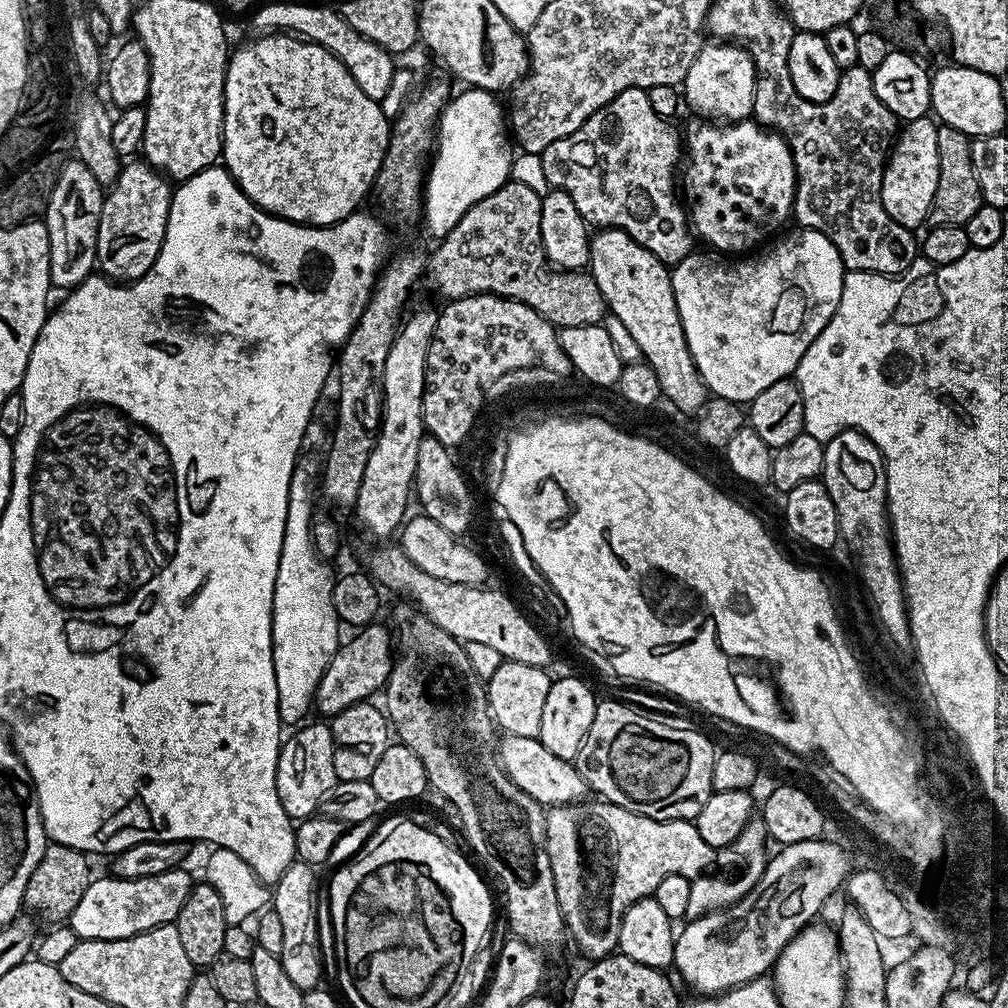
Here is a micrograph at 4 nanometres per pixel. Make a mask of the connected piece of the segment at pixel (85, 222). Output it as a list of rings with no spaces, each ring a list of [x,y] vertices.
[[[79,158],[64,163],[58,174],[58,182],[54,182],[48,209],[42,213],[42,223],[48,227],[50,238],[50,274],[57,289],[77,288],[87,276],[93,275],[97,267],[98,222],[102,218],[105,195],[98,178],[86,170]]]

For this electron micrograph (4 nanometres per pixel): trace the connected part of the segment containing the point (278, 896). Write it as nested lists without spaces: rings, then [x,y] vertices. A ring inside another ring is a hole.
[[[292,863],[275,884],[270,901],[271,911],[276,912],[282,921],[282,950],[279,955],[282,970],[286,970],[294,986],[305,990],[321,987],[320,975],[324,972],[324,964],[320,961],[320,928],[316,925],[316,872],[317,869],[311,864]]]

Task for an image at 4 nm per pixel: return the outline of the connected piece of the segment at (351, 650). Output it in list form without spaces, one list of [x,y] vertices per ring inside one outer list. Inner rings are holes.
[[[373,622],[341,643],[330,666],[326,666],[326,674],[322,674],[322,682],[318,682],[315,711],[325,712],[325,717],[331,718],[352,704],[367,701],[371,692],[379,693],[383,689],[394,663],[394,636],[389,629],[388,632],[380,622]]]

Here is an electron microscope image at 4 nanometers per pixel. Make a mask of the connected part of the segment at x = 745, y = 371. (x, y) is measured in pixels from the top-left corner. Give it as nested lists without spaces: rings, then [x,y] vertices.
[[[800,228],[795,231],[785,240],[777,239],[777,244],[765,256],[729,258],[708,250],[693,250],[671,269],[684,337],[705,389],[713,397],[721,396],[744,406],[762,394],[766,386],[789,379],[799,366],[802,354],[810,350],[814,338],[822,334],[832,310],[838,306],[842,283],[838,250],[830,238],[818,230]]]

